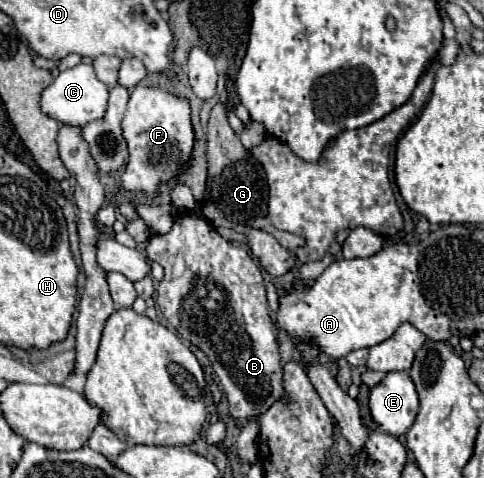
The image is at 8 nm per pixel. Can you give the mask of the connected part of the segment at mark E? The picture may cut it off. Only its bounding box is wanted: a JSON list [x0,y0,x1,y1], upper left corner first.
[369,372,419,436]

